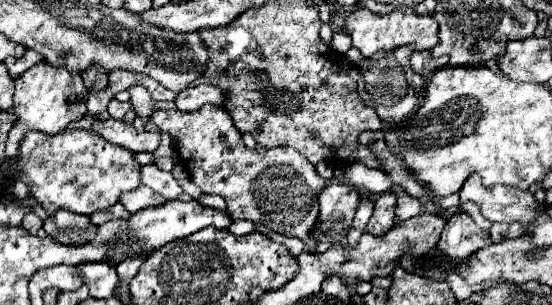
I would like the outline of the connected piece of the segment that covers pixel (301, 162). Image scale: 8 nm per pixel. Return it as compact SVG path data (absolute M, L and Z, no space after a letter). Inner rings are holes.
M212 104L194 112L156 110L150 120L162 134L174 138L174 150L192 182L202 192L218 194L226 200L230 218L258 222L278 234L300 238L304 252L316 252L318 242L312 238L312 230L318 218L318 194L326 186L326 180L302 154L294 148L274 148L262 154L246 148L230 114Z

